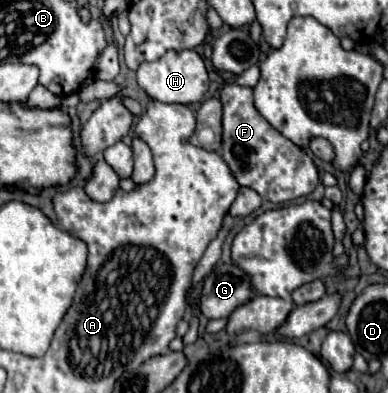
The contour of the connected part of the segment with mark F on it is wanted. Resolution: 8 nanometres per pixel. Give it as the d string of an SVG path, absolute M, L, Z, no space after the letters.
M224 85L220 91L224 105L222 119L222 147L220 157L228 165L230 173L240 187L250 187L272 203L286 203L298 197L310 195L320 183L318 169L304 149L280 135L254 107L254 95L250 87Z

